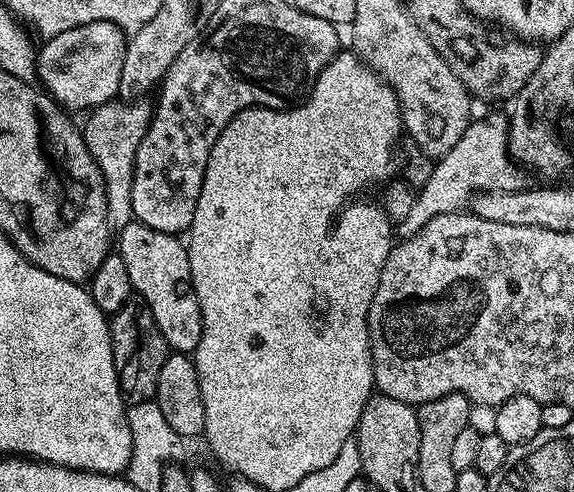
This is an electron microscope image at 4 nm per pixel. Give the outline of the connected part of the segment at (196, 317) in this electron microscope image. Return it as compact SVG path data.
M136 222L120 229L119 236L119 254L127 265L127 274L131 274L134 293L151 310L155 326L159 326L170 349L177 354L193 353L203 334L203 318L195 298L195 286L191 282L188 247L182 241L180 244L177 236L168 236L166 232L151 230L151 226Z

